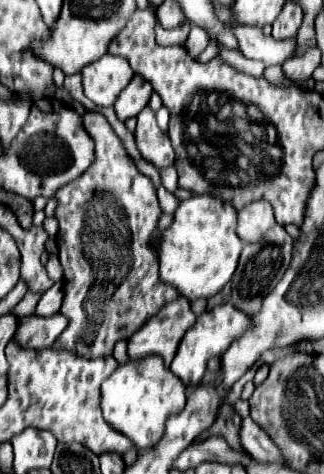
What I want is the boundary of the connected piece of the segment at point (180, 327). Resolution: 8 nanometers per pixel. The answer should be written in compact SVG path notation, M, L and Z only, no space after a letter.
M185 296L179 300L163 306L151 320L129 338L129 358L143 358L149 354L163 356L165 364L169 366L173 354L183 338L183 334L195 324L197 316L191 310L191 302Z

